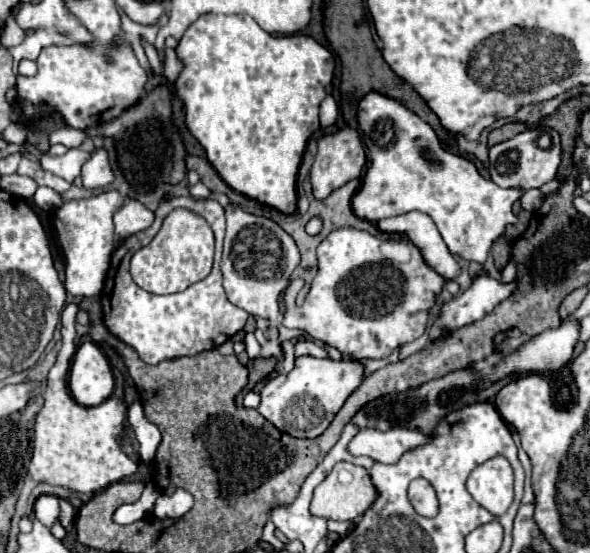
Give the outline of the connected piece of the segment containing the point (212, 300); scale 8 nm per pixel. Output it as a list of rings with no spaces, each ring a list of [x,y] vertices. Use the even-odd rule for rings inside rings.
[[[172,197],[172,199],[162,199],[158,203],[158,209],[154,211],[156,219],[154,223],[130,237],[126,237],[116,249],[114,255],[110,257],[110,271],[106,273],[106,283],[102,289],[100,305],[102,305],[102,321],[106,329],[118,337],[122,343],[130,345],[136,349],[140,359],[146,359],[148,365],[158,365],[160,361],[166,359],[176,359],[176,357],[188,357],[196,355],[208,349],[214,349],[228,341],[236,331],[240,331],[250,317],[246,311],[240,307],[234,307],[224,293],[222,285],[222,271],[220,271],[220,257],[222,257],[222,239],[224,239],[224,209],[218,201],[214,199],[192,199],[192,197]],[[186,207],[188,211],[198,211],[208,223],[210,229],[214,231],[216,237],[216,255],[214,255],[214,267],[212,273],[198,281],[196,285],[190,285],[182,293],[172,293],[172,295],[152,295],[144,293],[134,281],[128,271],[130,257],[134,251],[144,247],[146,243],[152,241],[152,237],[158,233],[164,217],[178,209]]]

